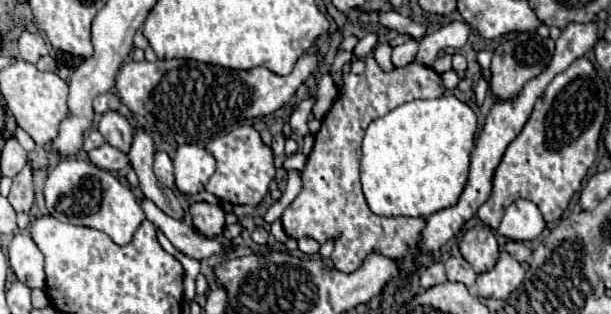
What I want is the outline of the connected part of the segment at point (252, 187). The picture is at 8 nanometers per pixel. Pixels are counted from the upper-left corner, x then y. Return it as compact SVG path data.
M239 126L227 136L209 142L205 148L217 160L217 170L211 176L209 184L205 186L207 192L215 194L219 200L227 200L231 204L241 204L241 206L245 204L255 206L263 200L271 180L275 178L275 166L271 148L261 142L259 132L253 126Z

